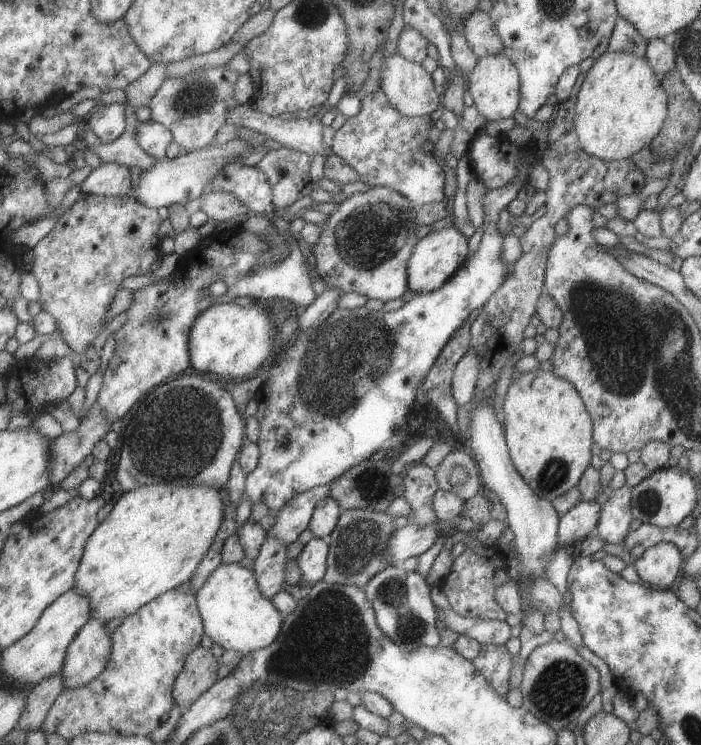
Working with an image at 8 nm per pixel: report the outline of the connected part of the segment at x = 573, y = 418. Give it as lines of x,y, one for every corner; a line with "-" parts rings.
533,369
511,378
502,404
502,427
515,470
542,499
553,500
578,484
578,478
591,458
592,420
575,387
551,371

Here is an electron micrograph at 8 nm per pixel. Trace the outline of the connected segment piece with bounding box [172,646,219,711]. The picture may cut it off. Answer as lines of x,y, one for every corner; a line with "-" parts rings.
200,646
185,657
181,672
172,686
174,704
181,711
193,704
217,680
218,663
209,649

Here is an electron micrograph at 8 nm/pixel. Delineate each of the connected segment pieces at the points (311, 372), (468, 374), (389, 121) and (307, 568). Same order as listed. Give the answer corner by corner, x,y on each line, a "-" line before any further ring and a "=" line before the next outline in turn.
519,159
516,168
516,176
507,185
499,187
498,189
485,189
482,196
483,211
489,211
482,222
482,235
477,250
465,260
465,264
459,267
450,277
447,282
443,283
437,290
430,293
417,293
417,296
411,298
408,302
403,303
398,309
393,311
370,311
363,306
355,306
353,309
338,309
336,308
321,324
309,328
307,332
301,332
297,336
297,340
293,344
287,346
287,352
283,353
283,358
275,365
271,366
267,380
256,390
255,398
258,400
258,407
254,417
259,423
259,434
256,445
258,446
258,463
257,466
249,472
245,477
245,486
243,492
245,496
249,496
251,506
254,503
262,502
269,508
269,513
279,510
294,494
306,491
307,489
319,486
328,485
331,480
337,478
344,470
350,466
360,463
362,460
368,459
371,454
378,450
385,450
389,452
392,448
399,448
403,445
405,440
405,432
407,432
407,412
415,402
415,394
417,394
417,387
422,382
425,373
431,368
432,362
435,362
438,352
444,345
444,342
451,336
451,333
463,324
463,320
467,318
468,313
473,312
479,306
483,306
489,295
504,281
508,266
504,265
499,260
499,253
502,247
502,238
496,229
495,212
502,209
509,204
509,201
515,197
519,188
526,182
529,167
524,161
=
470,347
464,357
454,366
450,385
457,405
467,407
471,402
479,367
479,353
475,347
=
378,86
373,92
363,96
360,104
357,114
346,117
343,125
334,132
330,146
331,154
337,155
343,162
346,162
358,174
358,180
367,186
388,186
417,207
445,200
443,169
437,165
432,153
423,152
423,142
428,140
427,132
434,126
429,115
406,117
391,106
388,98
=
313,537
296,556
296,562
301,574
301,585
297,585
305,590
305,585
313,584
322,580
326,569
326,556
329,547
326,539

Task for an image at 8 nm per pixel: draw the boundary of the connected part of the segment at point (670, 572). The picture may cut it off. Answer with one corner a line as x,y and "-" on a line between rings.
658,542
636,551
633,566
644,584
663,590
678,578
683,560
672,542

